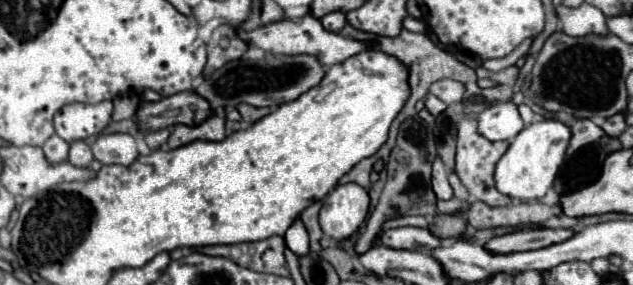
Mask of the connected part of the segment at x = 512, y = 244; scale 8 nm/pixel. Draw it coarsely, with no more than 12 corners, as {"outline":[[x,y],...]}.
{"outline":[[527,227],[493,237],[489,253],[543,249],[571,237],[571,229]]}

